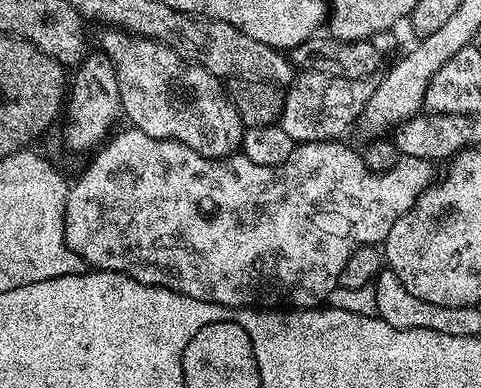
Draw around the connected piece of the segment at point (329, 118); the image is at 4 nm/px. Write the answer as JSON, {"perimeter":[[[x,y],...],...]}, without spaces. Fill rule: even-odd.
{"perimeter":[[[303,71],[296,76],[286,90],[283,109],[277,124],[296,143],[305,141],[338,141],[346,138],[351,128],[356,128],[362,118],[363,108],[373,95],[376,82],[371,79],[350,81],[344,77],[334,77],[314,71]]]}

